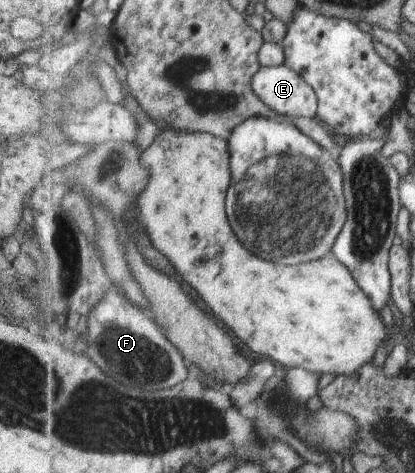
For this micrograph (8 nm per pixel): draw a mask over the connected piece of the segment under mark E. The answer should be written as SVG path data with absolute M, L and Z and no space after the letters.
M286 64L261 67L252 77L252 88L272 110L289 119L318 115L316 90Z

